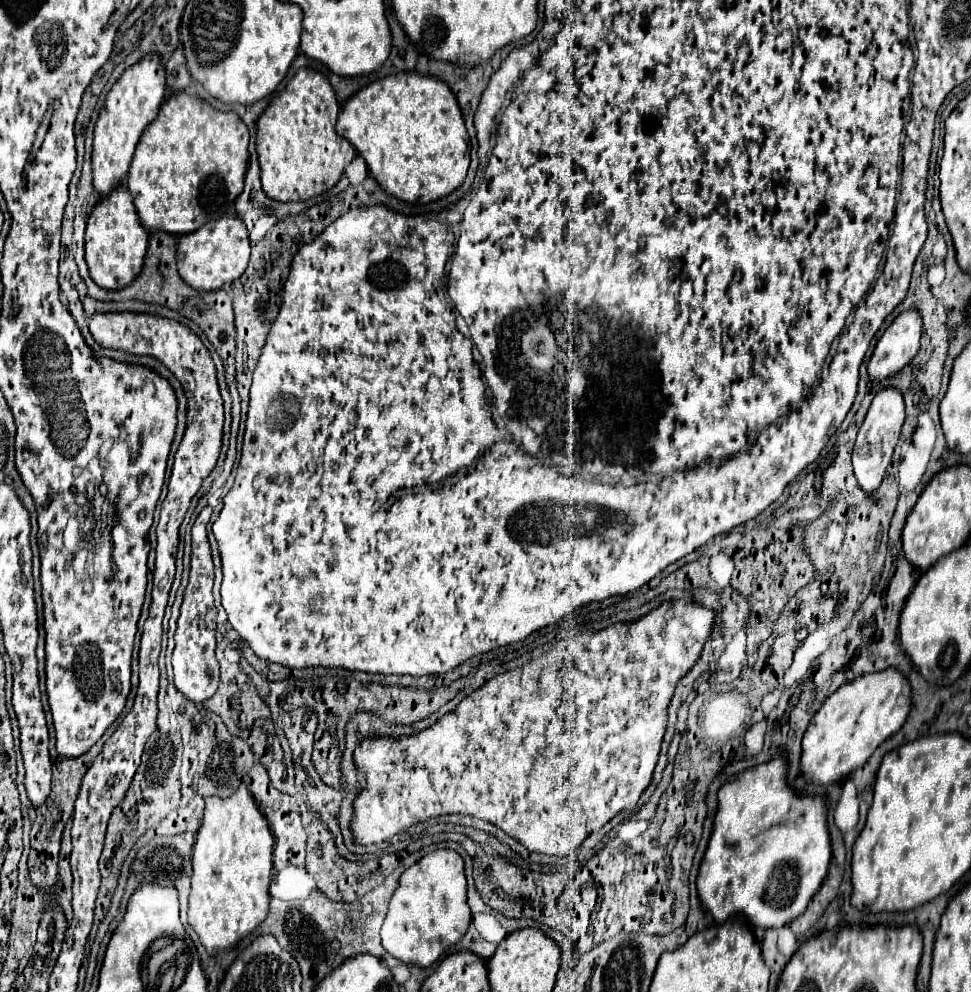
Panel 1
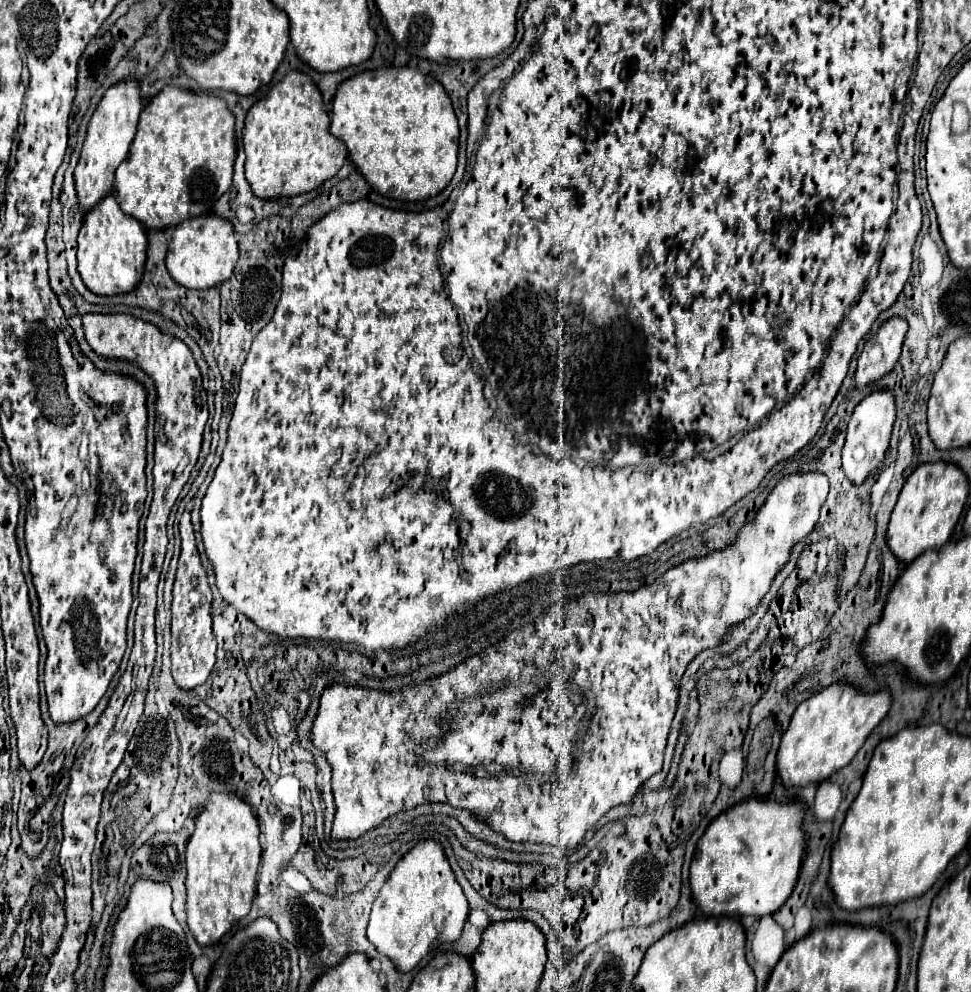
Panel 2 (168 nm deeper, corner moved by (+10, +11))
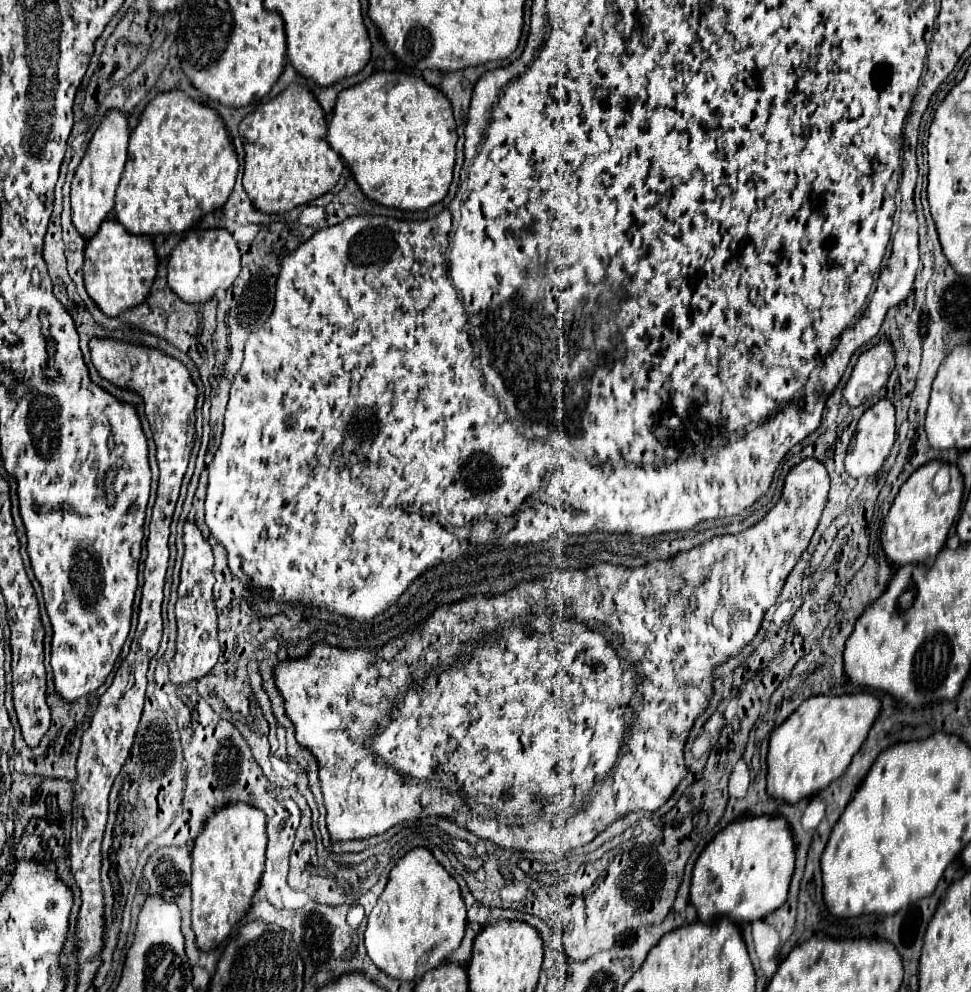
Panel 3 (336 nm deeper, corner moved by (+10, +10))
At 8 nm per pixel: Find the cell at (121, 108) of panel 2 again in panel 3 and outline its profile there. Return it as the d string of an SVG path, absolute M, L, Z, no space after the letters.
M113 110L113 114L109 112L107 118L101 122L101 126L95 130L85 150L85 156L77 166L77 172L71 182L71 218L73 218L75 230L85 240L97 234L97 230L101 228L101 222L109 218L115 206L115 190L127 162L127 142L129 142L127 118L121 112Z

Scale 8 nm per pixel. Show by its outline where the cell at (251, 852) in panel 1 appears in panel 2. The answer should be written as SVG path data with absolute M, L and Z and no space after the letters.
M211 793L207 805L195 819L195 831L187 841L187 927L201 947L215 945L235 921L245 917L251 909L251 901L257 891L257 869L261 863L261 843L259 843L259 821L253 809L241 801L235 793Z

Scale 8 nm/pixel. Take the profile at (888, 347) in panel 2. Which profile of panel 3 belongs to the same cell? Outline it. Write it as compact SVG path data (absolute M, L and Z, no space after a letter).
M881 342L875 348L863 352L851 372L849 382L843 388L845 402L851 408L855 408L865 398L877 394L885 386L893 366L895 366L895 356L889 342Z

